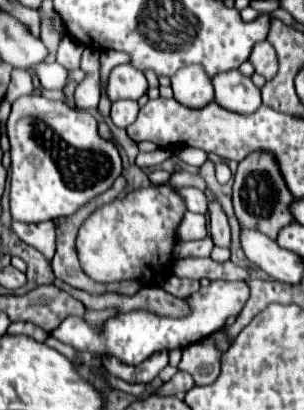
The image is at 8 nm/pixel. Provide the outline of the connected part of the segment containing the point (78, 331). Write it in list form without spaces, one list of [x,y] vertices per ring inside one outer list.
[[[212,281],[208,287],[200,287],[194,297],[188,299],[192,313],[188,317],[172,319],[172,317],[158,317],[154,313],[146,311],[134,311],[134,313],[120,313],[114,319],[106,321],[100,333],[96,333],[82,317],[66,317],[58,329],[54,329],[50,335],[56,337],[58,341],[72,345],[74,349],[80,351],[90,351],[90,353],[112,353],[118,357],[122,363],[128,365],[138,365],[146,361],[150,355],[158,351],[172,351],[172,349],[184,349],[192,343],[198,343],[212,333],[224,329],[224,321],[232,315],[240,315],[242,307],[246,305],[250,297],[250,287],[246,281]]]

